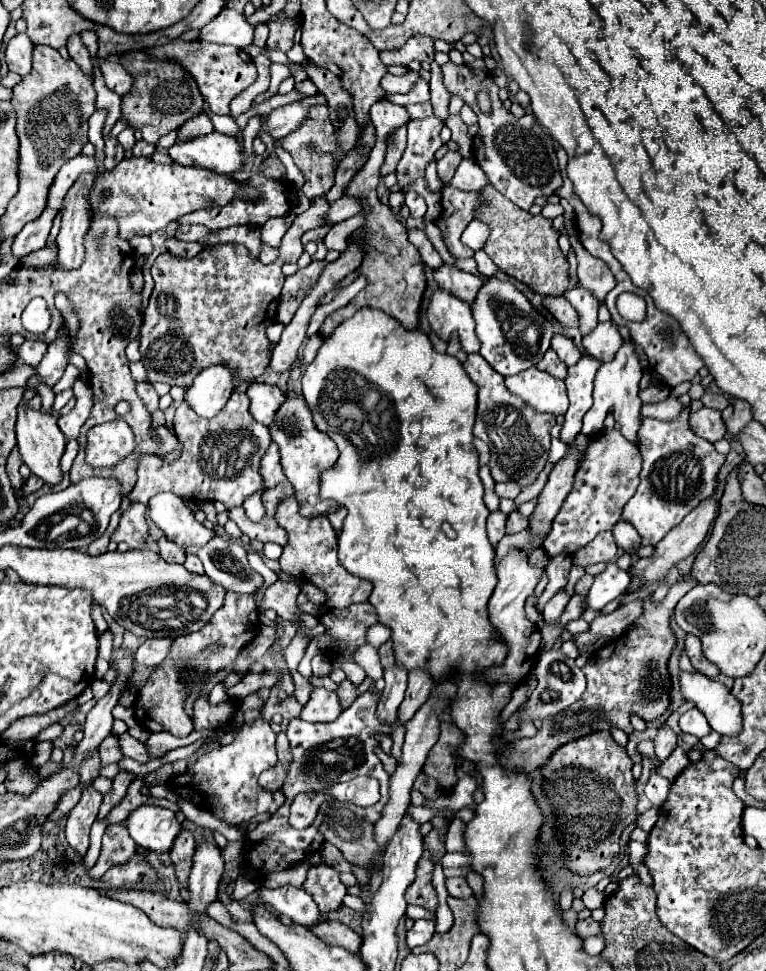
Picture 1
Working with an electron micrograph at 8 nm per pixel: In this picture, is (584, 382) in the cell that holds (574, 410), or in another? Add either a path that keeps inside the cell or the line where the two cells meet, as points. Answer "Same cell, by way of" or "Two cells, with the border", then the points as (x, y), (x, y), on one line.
Same cell, by way of (586, 397)

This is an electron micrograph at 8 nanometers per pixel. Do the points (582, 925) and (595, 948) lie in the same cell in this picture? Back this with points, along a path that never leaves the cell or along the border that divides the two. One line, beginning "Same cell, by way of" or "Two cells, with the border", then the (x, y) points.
Two cells, with the border (582, 940), (585, 940), (585, 938), (590, 938), (591, 936), (602, 935)

